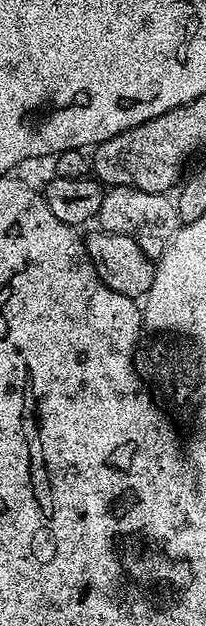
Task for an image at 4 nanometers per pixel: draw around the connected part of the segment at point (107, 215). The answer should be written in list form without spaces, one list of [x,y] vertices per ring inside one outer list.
[[[122,185],[105,189],[103,207],[99,207],[96,220],[101,221],[100,228],[106,233],[118,233],[127,235],[127,239],[135,239],[135,243],[139,243],[139,247],[143,247],[143,251],[151,259],[159,259],[165,254],[165,249],[179,228],[177,207],[172,196],[148,193]]]

